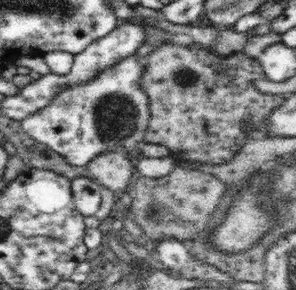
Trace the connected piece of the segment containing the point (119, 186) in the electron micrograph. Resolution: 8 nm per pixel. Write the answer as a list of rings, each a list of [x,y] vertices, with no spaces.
[[[114,150],[96,156],[94,160],[86,164],[86,167],[92,179],[108,190],[112,190],[116,195],[121,195],[128,188],[130,178],[136,173],[136,169],[132,167],[127,156],[125,157],[123,152]]]

